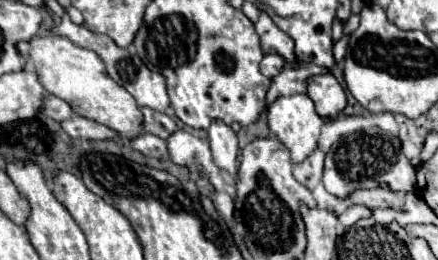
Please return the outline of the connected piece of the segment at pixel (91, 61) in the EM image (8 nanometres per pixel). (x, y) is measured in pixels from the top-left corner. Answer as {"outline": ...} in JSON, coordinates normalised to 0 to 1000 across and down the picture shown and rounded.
{"outline":[[[135,135],[80,142],[66,165],[43,165],[43,188],[80,242],[80,273],[107,358],[153,388],[176,442],[244,481],[249,496],[263,496],[281,535],[295,542],[317,519],[326,481],[322,419],[313,412],[299,358],[290,358],[290,342],[281,342],[244,288],[244,265],[235,235],[221,219],[221,204],[176,181],[153,142]]]}

